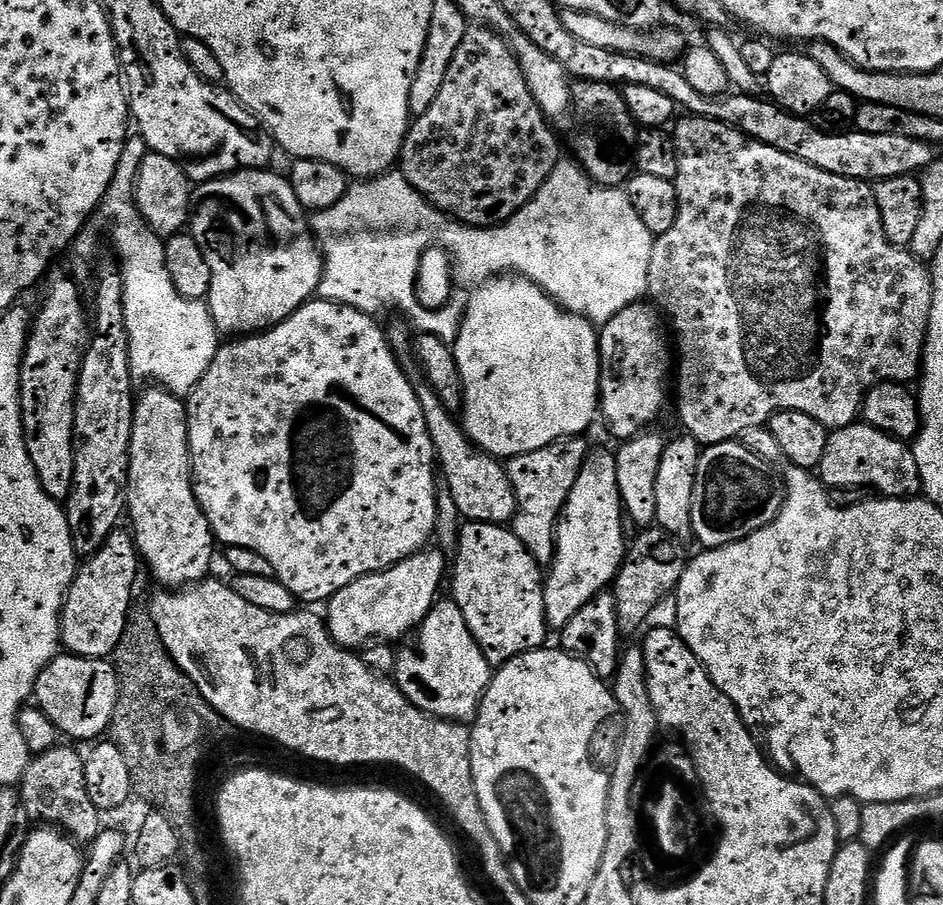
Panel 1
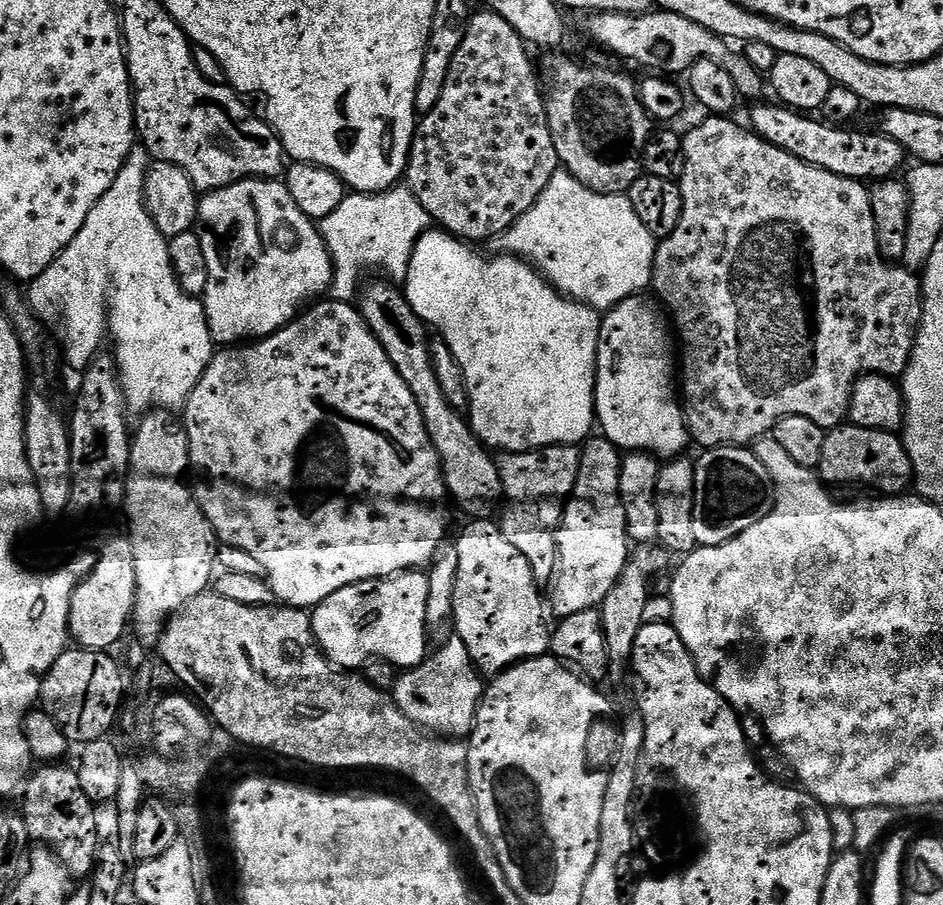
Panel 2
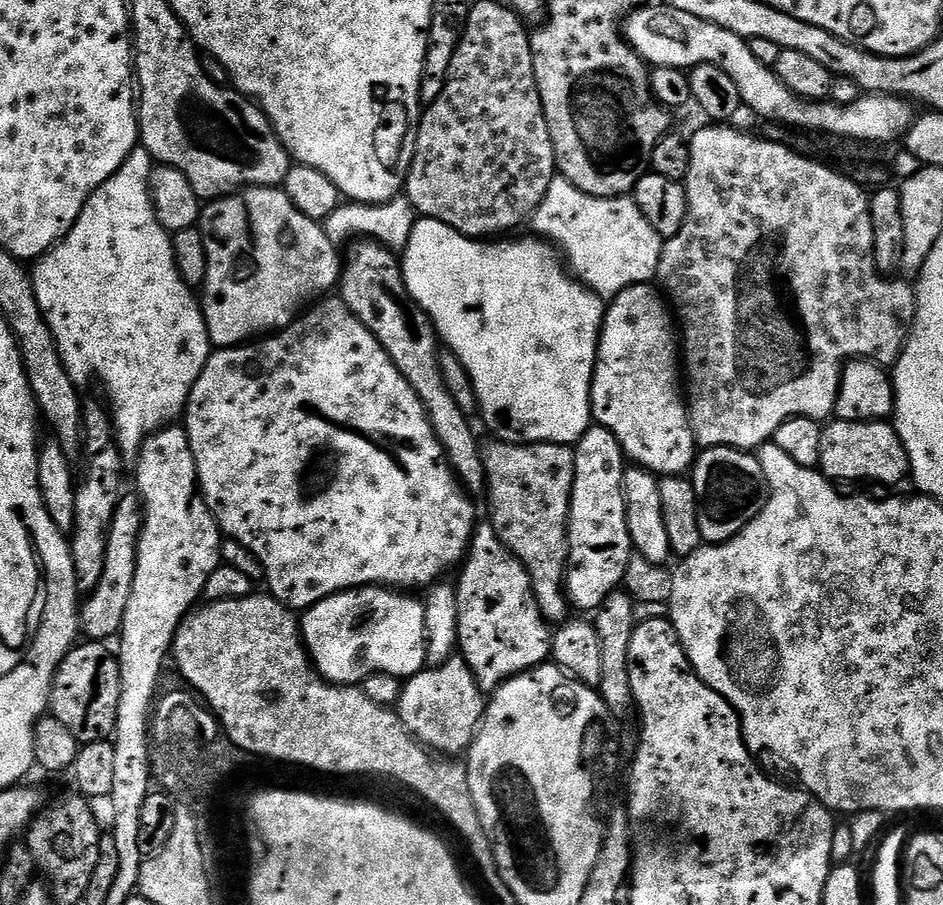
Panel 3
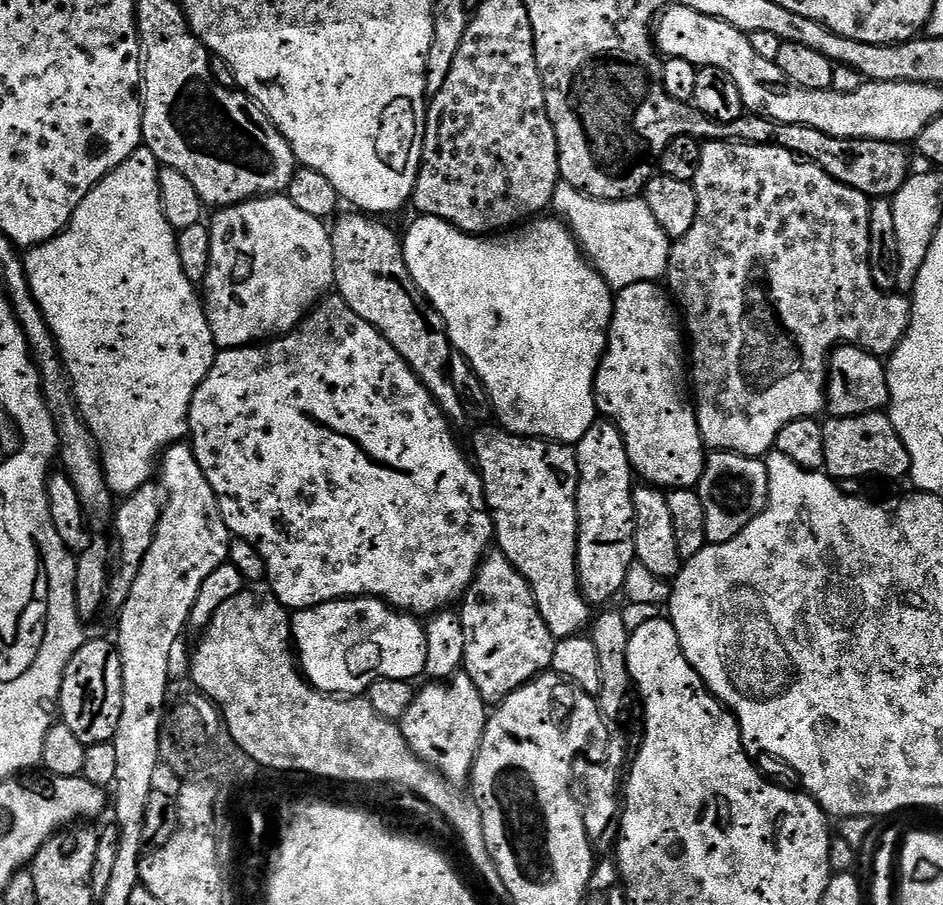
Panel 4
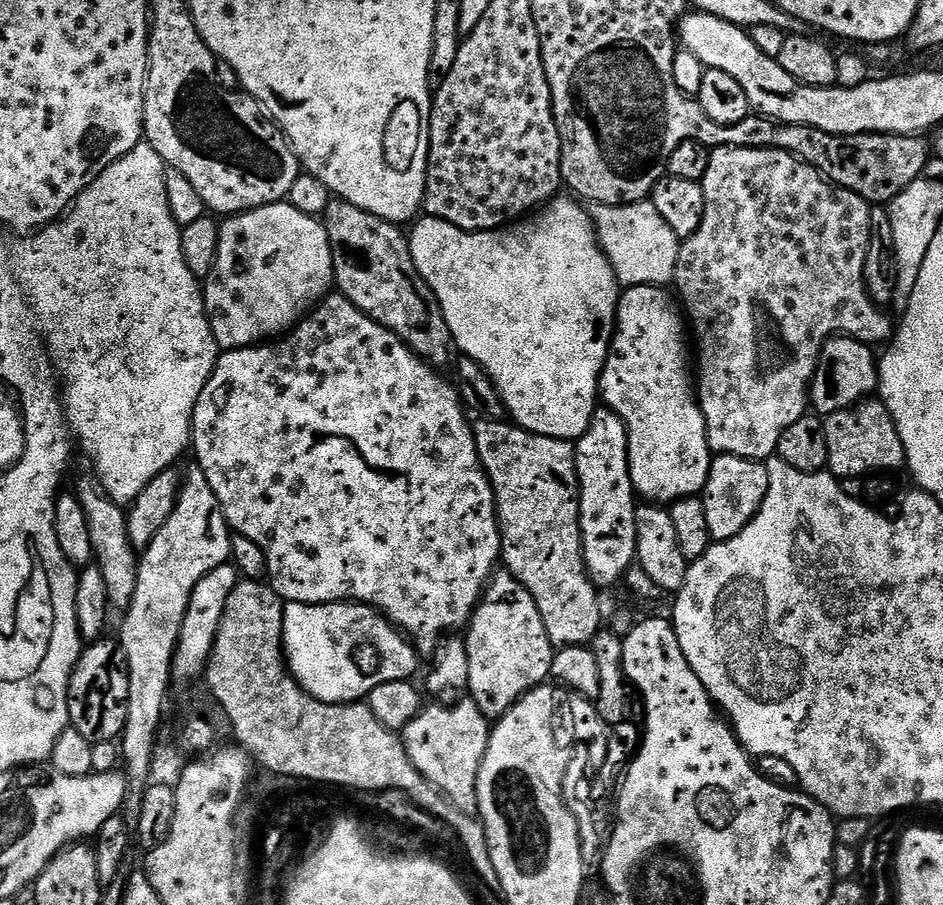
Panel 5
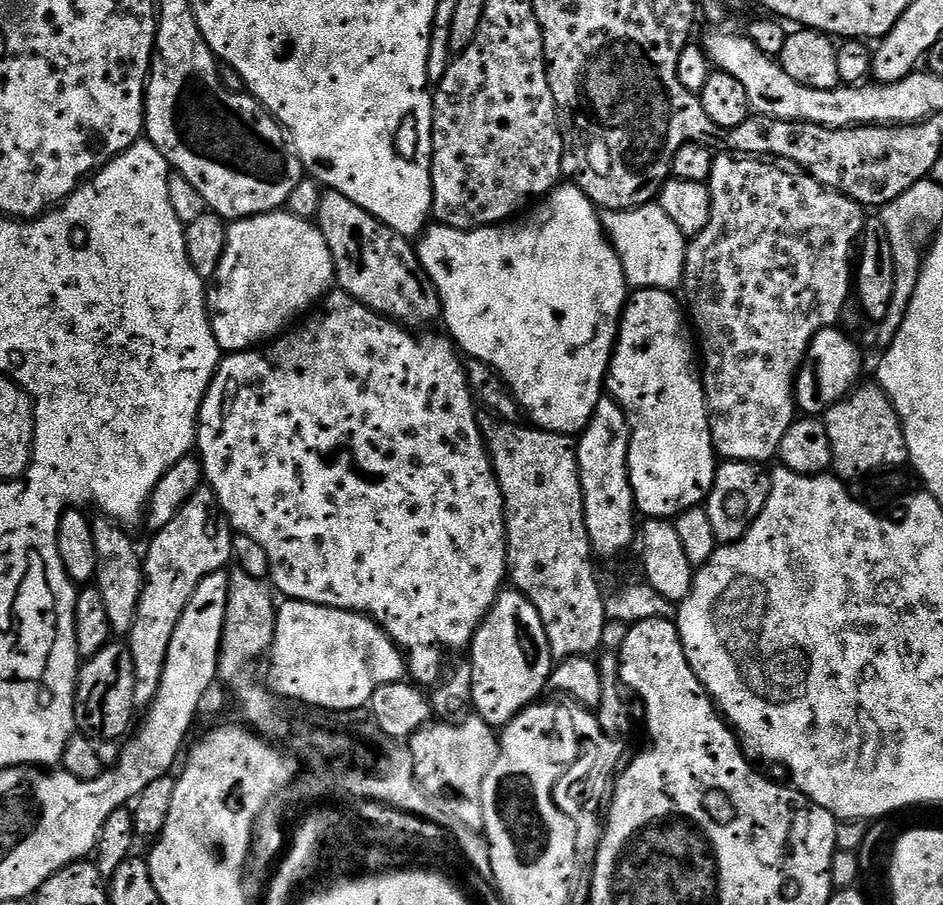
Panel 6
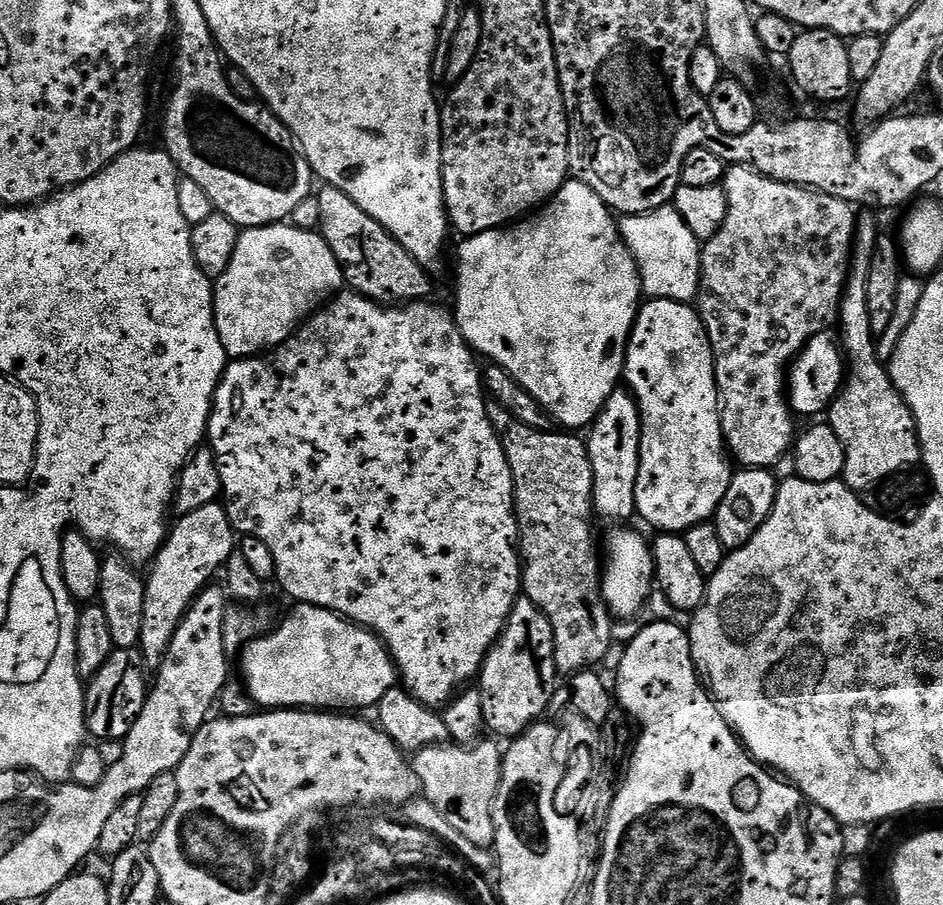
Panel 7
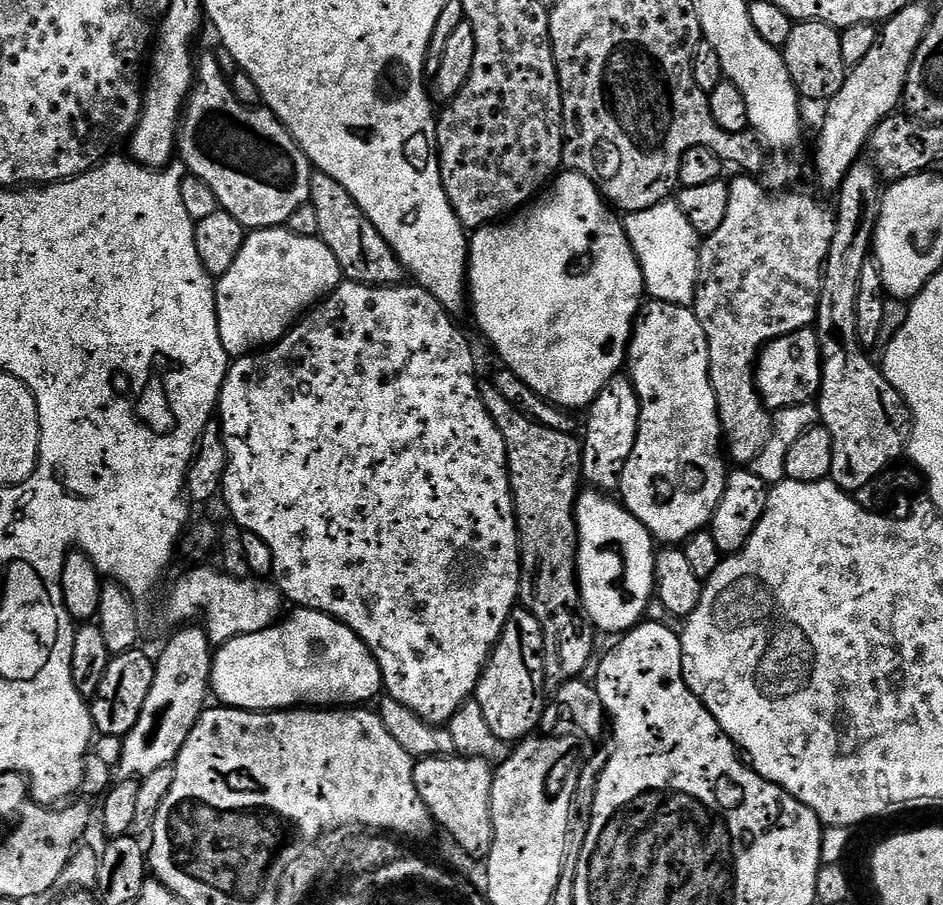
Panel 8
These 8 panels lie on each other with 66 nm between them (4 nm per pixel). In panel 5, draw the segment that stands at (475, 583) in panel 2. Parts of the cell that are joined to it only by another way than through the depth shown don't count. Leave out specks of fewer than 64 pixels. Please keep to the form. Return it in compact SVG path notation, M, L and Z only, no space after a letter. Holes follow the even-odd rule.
M500 570L493 575L484 589L483 602L477 604L476 611L466 629L466 643L470 658L470 678L467 695L482 710L489 721L495 722L506 715L531 688L537 688L552 675L552 657L554 649L542 626L538 606L530 598L530 590L522 586L508 571Z

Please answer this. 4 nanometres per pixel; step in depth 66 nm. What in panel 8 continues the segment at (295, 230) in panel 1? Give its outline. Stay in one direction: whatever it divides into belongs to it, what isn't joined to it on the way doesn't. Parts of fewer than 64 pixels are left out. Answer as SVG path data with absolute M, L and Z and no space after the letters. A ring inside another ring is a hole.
M287 226L249 231L234 266L215 281L218 334L226 354L239 358L271 348L341 283L338 258L319 238L302 238Z

